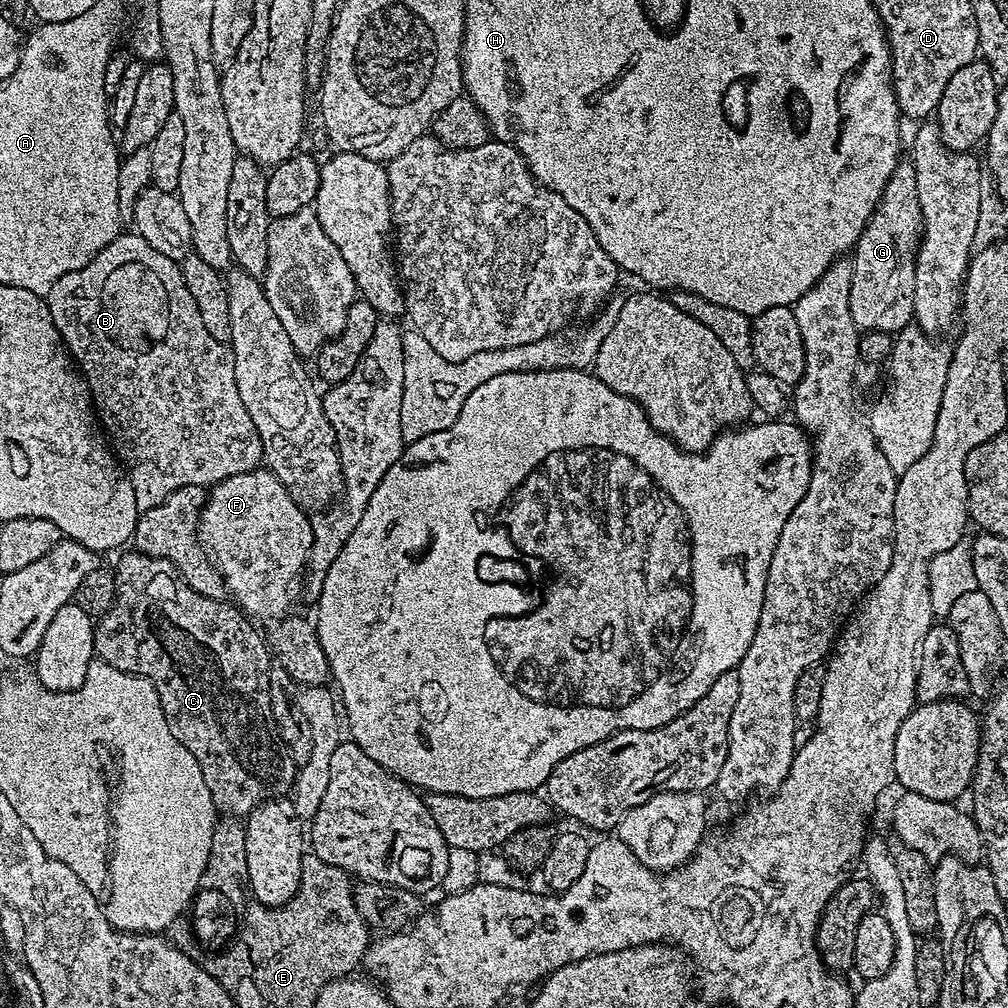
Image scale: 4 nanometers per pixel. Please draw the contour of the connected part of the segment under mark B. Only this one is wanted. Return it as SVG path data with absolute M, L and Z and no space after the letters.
M121 234L99 252L82 270L74 270L70 274L62 274L54 286L50 286L46 297L50 310L50 318L54 318L54 326L60 332L60 339L68 349L79 371L88 382L88 391L92 394L92 402L98 413L99 423L114 449L115 455L122 461L126 469L128 481L134 486L136 507L141 512L158 506L174 490L182 490L182 486L211 486L221 484L234 474L246 474L250 470L261 467L264 459L262 438L258 438L258 430L254 430L254 422L250 422L250 414L246 414L246 406L242 406L242 397L238 395L238 382L234 382L234 358L228 344L218 342L202 326L202 314L198 314L198 306L194 298L190 298L190 290L186 290L186 282L180 273L180 264L166 258L166 254L158 254L150 242L135 234Z

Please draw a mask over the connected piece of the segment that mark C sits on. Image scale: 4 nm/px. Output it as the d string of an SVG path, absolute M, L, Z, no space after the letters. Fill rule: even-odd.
M135 550L128 551L125 551L123 553L125 556L114 565L114 572L120 576L120 588L124 588L124 596L140 596L140 592L144 592L144 604L148 604L148 612L122 612L113 606L104 616L99 617L95 621L93 630L95 655L118 670L146 678L154 686L162 710L166 714L166 722L170 726L174 738L178 738L178 742L182 742L182 746L186 746L186 750L190 750L190 754L194 754L194 762L198 762L198 766L202 770L206 790L210 790L210 798L216 806L217 813L244 818L266 800L287 797L291 793L292 784L296 781L298 765L278 743L278 737L274 731L272 711L270 710L270 694L268 693L268 672L264 669L264 659L270 655L265 637L261 633L259 636L252 629L251 624L253 625L253 623L244 616L239 608L224 600L206 598L194 591L186 581L180 578L178 569L168 560L144 556ZM192 616L212 616L212 628L206 629L200 636L199 630L191 624Z

